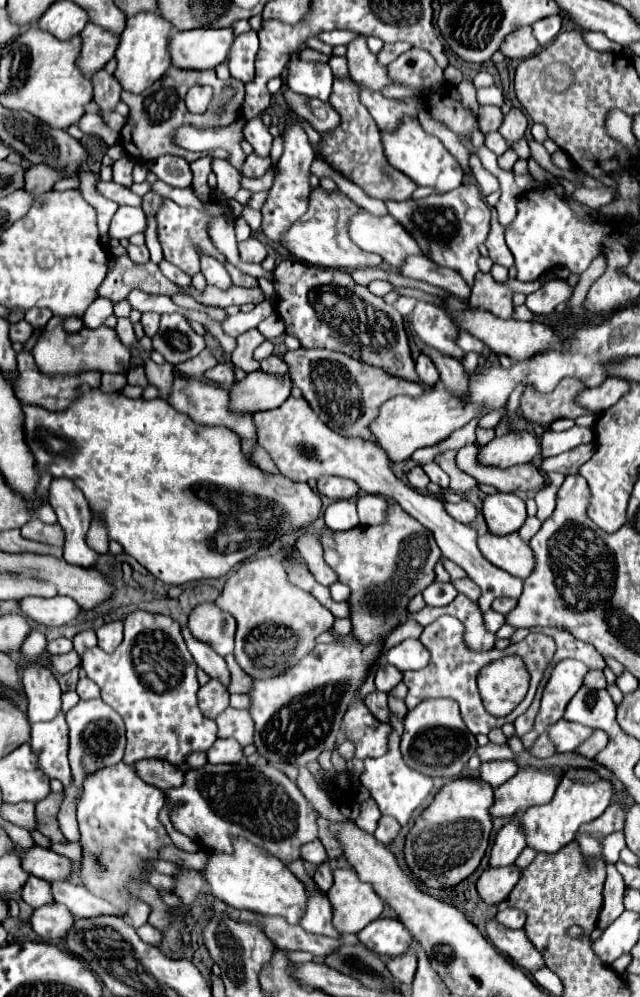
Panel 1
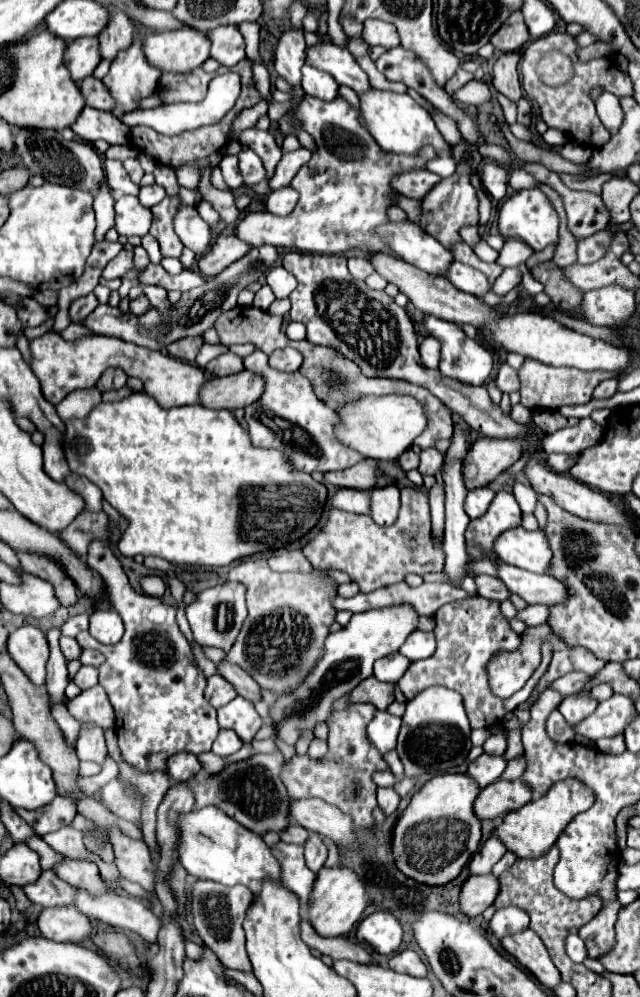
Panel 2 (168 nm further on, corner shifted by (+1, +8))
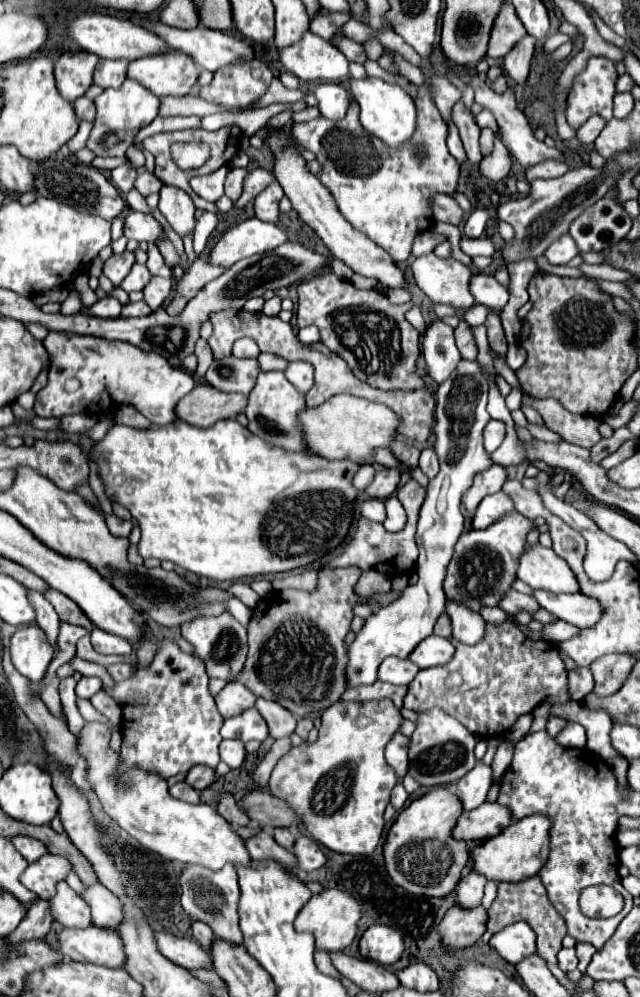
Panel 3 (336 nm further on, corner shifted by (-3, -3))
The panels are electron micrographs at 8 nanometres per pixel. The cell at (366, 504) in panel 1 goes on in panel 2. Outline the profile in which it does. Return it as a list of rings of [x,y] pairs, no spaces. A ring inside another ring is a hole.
[[[396,484],[370,490],[372,496],[372,520],[380,526],[390,526],[398,518],[400,508],[400,490]]]

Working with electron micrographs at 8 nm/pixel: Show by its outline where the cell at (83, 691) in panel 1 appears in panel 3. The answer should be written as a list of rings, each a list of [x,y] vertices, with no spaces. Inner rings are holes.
[[[82,677],[76,685],[76,695],[90,699],[94,693],[102,689],[102,681],[98,677]]]

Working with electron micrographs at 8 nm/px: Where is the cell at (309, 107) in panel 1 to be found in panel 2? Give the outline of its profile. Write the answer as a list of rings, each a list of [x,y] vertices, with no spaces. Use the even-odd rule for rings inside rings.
[[[306,96],[298,104],[296,112],[300,112],[300,126],[316,142],[312,160],[298,170],[290,184],[300,194],[298,204],[288,216],[250,212],[236,222],[234,236],[244,240],[248,246],[294,246],[298,250],[318,254],[344,254],[348,250],[386,252],[388,246],[380,240],[380,236],[376,236],[376,228],[388,222],[386,210],[394,204],[390,196],[398,196],[390,182],[400,172],[424,170],[424,160],[432,160],[436,152],[432,152],[432,148],[424,148],[420,156],[384,152],[360,124],[360,112],[342,96],[332,102]]]

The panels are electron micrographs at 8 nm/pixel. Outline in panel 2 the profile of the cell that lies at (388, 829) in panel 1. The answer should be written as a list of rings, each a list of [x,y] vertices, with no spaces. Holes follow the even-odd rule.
[[[378,788],[378,806],[384,810],[386,816],[390,816],[400,804],[400,796],[394,792],[394,788]]]

